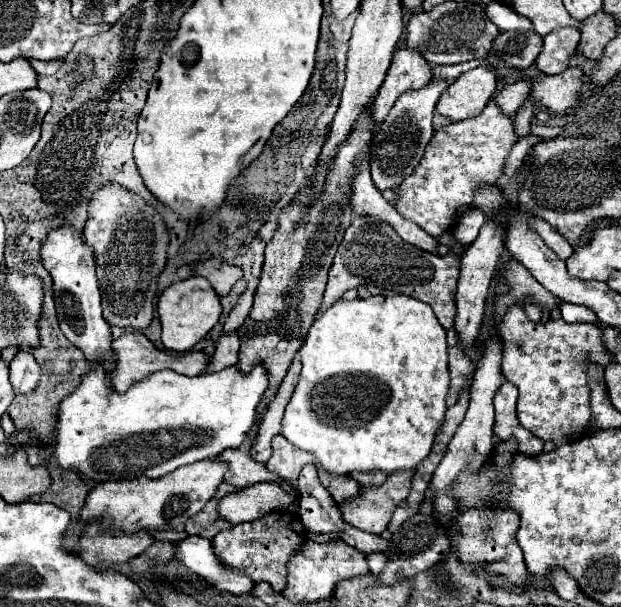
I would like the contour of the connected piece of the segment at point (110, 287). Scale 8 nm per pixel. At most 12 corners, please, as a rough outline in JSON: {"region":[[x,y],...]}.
{"region":[[96,190],[84,238],[106,322],[148,328],[166,264],[162,216]]}

